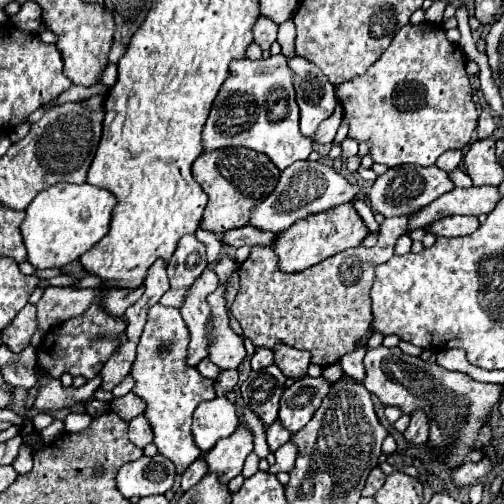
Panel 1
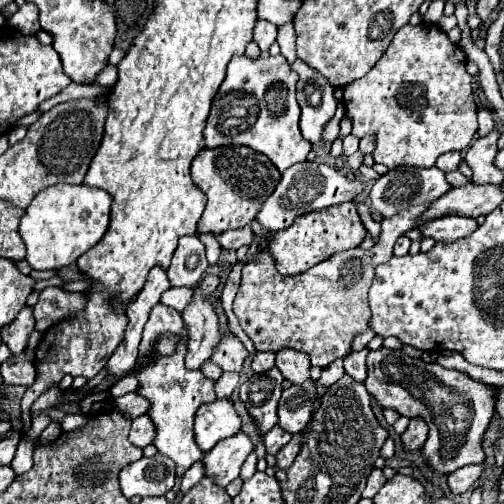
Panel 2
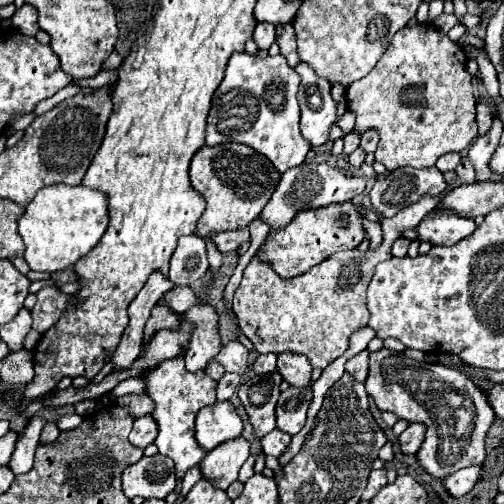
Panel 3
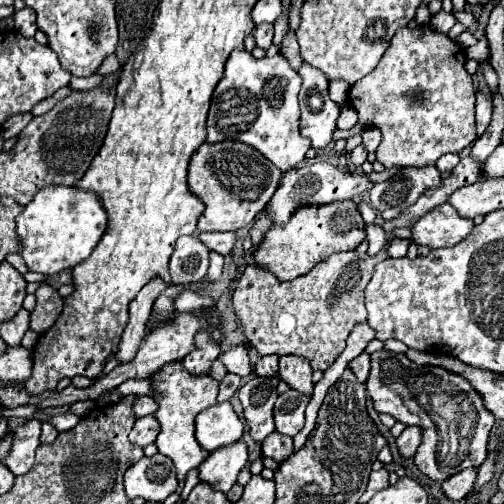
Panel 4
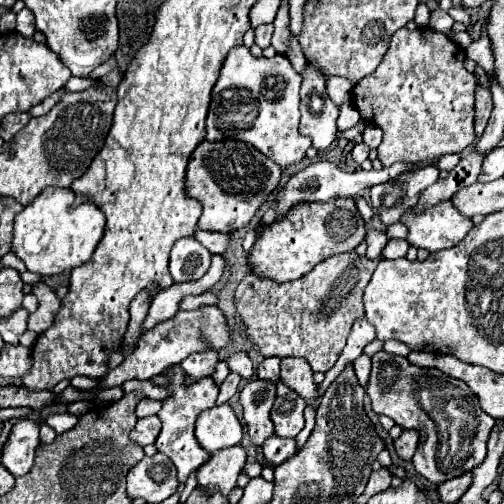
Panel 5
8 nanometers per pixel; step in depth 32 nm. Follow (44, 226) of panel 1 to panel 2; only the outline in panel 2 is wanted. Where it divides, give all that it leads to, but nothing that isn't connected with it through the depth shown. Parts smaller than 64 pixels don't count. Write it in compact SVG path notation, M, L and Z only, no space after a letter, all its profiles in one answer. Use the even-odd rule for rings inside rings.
M54 184L36 194L20 220L26 244L26 260L34 270L60 270L76 262L86 250L102 240L110 224L112 196L86 184Z

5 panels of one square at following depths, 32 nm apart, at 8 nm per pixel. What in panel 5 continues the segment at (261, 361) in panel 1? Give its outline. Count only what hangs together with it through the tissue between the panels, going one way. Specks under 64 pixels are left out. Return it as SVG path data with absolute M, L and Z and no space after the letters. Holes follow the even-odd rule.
M270 356L270 358L264 358L258 368L256 368L256 374L258 378L262 380L280 380L280 358L278 356Z

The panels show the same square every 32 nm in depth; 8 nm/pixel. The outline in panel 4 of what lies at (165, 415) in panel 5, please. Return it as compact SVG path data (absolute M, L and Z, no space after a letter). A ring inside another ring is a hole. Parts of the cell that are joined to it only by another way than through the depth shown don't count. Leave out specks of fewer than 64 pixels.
M176 360L176 362L164 364L158 372L154 372L150 376L150 384L154 390L154 400L158 404L158 410L154 414L156 420L160 422L160 434L156 438L158 452L168 456L174 462L178 480L184 482L184 476L188 474L188 470L198 468L200 462L208 456L208 452L204 452L204 448L200 448L200 444L196 444L194 418L198 416L200 410L216 404L218 382L212 380L208 374L204 374L204 376L190 374L182 366L182 360Z

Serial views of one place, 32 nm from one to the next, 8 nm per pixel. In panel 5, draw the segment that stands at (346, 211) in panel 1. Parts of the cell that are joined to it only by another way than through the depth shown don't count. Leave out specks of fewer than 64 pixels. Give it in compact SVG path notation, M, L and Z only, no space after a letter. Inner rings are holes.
M330 200L328 204L300 204L292 214L272 226L264 228L254 248L250 250L248 264L260 276L272 276L276 282L290 282L308 274L318 262L354 250L366 236L364 220L354 200Z

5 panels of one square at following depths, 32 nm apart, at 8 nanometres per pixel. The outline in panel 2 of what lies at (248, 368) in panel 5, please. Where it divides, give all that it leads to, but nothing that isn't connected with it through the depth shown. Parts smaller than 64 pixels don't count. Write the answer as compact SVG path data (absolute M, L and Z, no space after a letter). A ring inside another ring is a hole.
M210 296L210 302L214 306L214 312L218 316L218 326L220 326L220 342L212 352L212 362L218 364L222 370L232 370L232 372L240 372L244 358L248 356L244 344L230 332L226 330L228 318L226 312L222 308L222 300L218 296Z

